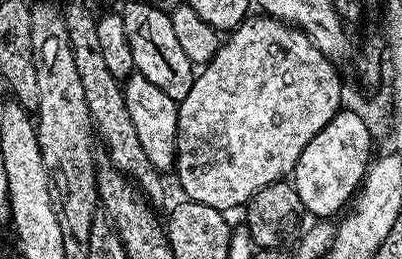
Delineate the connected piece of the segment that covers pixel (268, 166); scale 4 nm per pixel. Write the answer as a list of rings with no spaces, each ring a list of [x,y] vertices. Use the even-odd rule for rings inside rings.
[[[247,17],[225,36],[224,42],[219,46],[218,52],[212,57],[210,63],[205,64],[195,74],[192,89],[188,89],[188,97],[184,97],[178,103],[178,157],[176,160],[176,172],[178,171],[178,183],[182,186],[182,191],[187,200],[200,205],[212,205],[212,209],[223,213],[230,213],[233,207],[241,208],[250,202],[264,185],[272,185],[285,180],[293,172],[296,161],[300,161],[300,153],[304,153],[304,145],[332,121],[332,117],[337,115],[342,103],[342,79],[338,76],[335,64],[329,57],[322,55],[320,49],[311,39],[299,31],[297,27],[282,22],[281,19],[273,17],[261,17],[262,19],[253,19]]]

